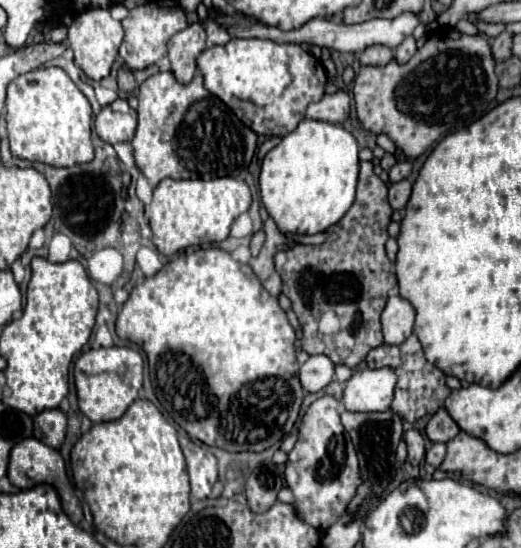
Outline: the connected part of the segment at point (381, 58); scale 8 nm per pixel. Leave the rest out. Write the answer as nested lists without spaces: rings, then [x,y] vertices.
[[[372,45],[368,49],[364,49],[360,55],[358,55],[360,63],[362,65],[388,65],[392,59],[394,59],[394,53],[390,47],[384,47],[384,45]]]

